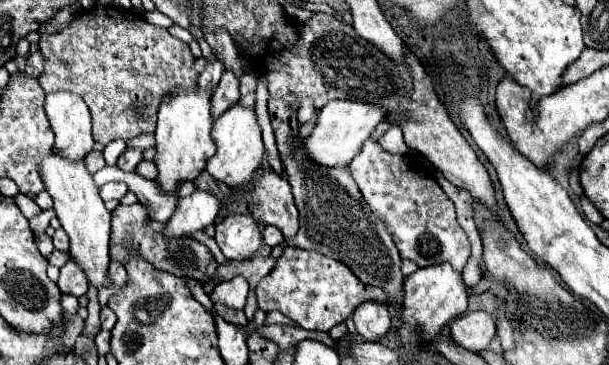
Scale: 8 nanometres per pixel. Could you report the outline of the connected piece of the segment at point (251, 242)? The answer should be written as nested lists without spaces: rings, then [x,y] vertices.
[[[227,215],[215,229],[215,241],[227,259],[249,259],[261,245],[259,223],[251,215]]]

